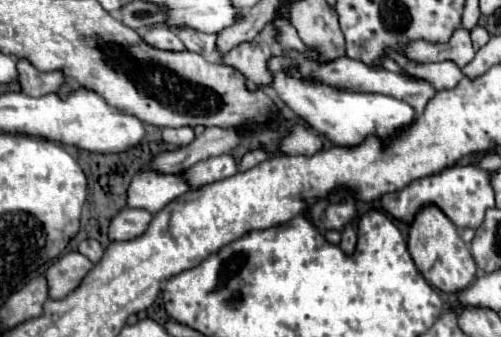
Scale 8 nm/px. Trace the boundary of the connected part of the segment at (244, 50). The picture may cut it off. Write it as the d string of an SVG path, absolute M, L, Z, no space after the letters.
M269 21L253 41L239 43L237 47L233 47L227 53L219 53L221 63L241 71L241 75L245 75L247 87L251 91L271 87L273 73L269 71L267 63L271 57L287 55L287 51L277 41L277 35L279 35L277 27L273 25L273 21Z

